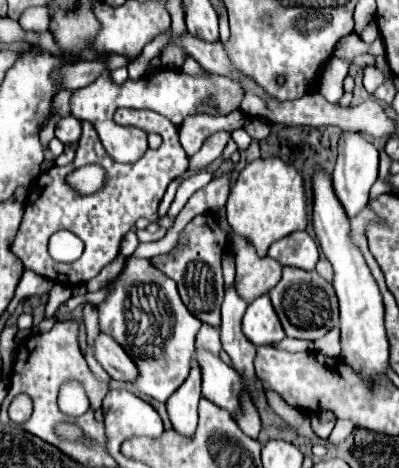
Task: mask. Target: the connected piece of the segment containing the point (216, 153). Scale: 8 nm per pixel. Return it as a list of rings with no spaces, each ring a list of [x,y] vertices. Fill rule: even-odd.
[[[220,131],[211,135],[201,149],[189,158],[189,170],[199,171],[218,158],[231,137],[230,132]]]

